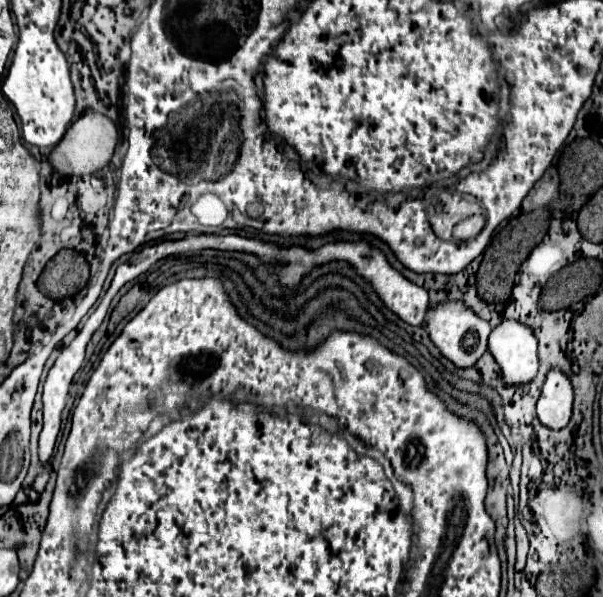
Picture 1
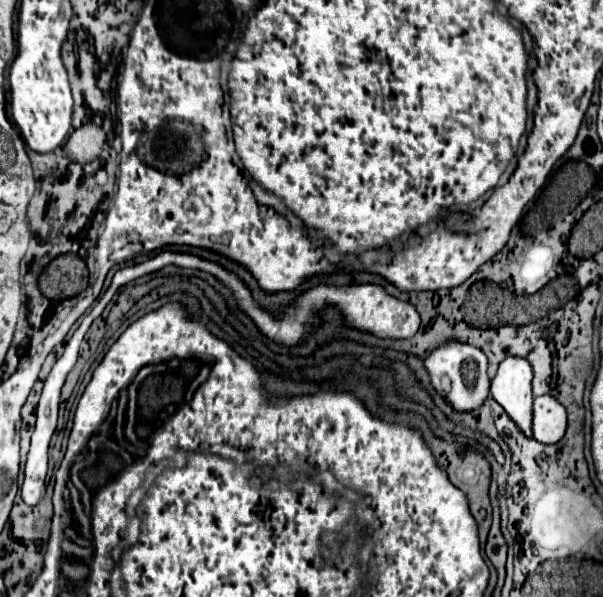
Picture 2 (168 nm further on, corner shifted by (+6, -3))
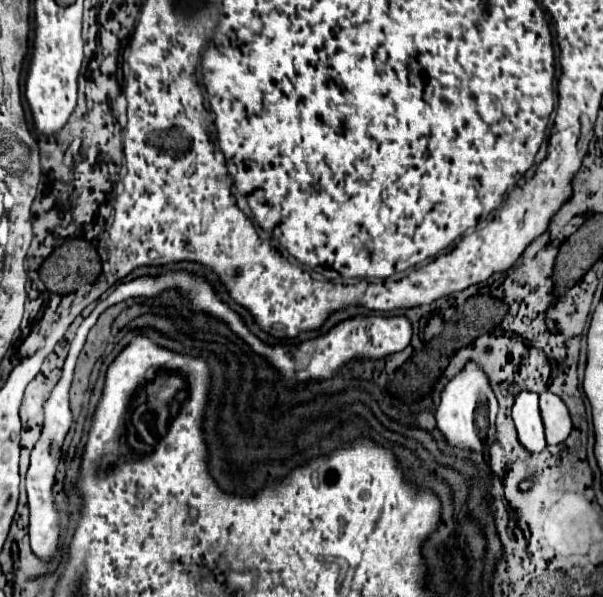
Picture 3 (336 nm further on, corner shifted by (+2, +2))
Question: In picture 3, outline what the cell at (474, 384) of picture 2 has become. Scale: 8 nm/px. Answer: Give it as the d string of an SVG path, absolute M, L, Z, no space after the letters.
M468 361L462 367L462 371L456 373L444 385L440 393L440 405L436 411L436 423L452 447L480 451L482 447L488 447L496 437L496 429L494 429L496 413L498 413L498 401L490 387L488 375L476 361Z

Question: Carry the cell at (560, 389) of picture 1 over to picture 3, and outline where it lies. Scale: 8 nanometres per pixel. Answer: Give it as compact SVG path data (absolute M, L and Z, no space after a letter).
M544 391L540 393L540 413L542 413L544 429L546 429L546 443L548 445L562 443L572 431L570 413L564 401L558 395Z

